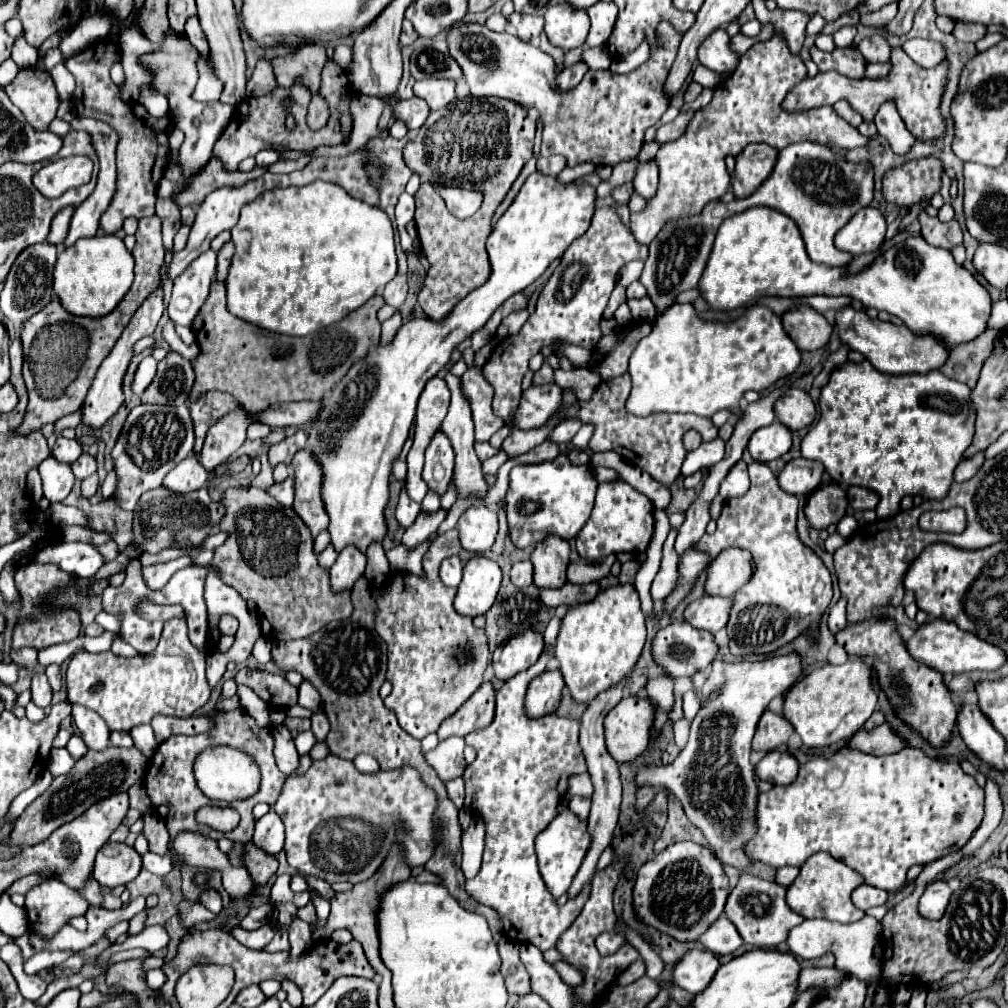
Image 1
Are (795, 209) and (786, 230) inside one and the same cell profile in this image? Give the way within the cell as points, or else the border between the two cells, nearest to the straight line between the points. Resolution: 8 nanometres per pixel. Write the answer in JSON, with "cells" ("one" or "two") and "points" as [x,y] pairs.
{"cells":"two","points":[[754,207],[767,206],[767,208],[778,210],[789,216],[791,220],[794,220],[797,228],[800,230],[807,254],[813,260]]}

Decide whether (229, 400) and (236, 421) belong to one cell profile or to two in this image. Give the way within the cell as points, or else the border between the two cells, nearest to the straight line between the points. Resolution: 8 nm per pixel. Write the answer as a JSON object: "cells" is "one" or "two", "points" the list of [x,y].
{"cells":"two","points":[[199,454],[209,428],[214,426],[223,416],[243,408]]}

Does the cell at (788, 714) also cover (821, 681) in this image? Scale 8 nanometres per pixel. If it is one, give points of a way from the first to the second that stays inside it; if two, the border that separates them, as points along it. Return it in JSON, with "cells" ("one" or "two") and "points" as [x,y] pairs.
{"cells":"one","points":[[796,708]]}

